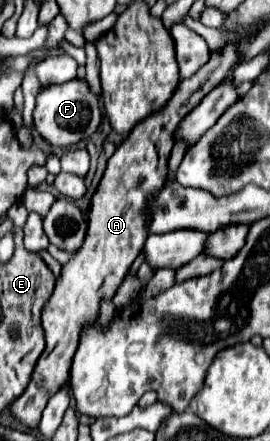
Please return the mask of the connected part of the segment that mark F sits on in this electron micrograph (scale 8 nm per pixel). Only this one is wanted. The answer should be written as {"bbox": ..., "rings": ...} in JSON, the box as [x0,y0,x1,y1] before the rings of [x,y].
{"bbox":[34,79,102,147],"rings":[[[72,79],[62,85],[44,87],[36,99],[34,109],[34,125],[38,133],[56,147],[68,147],[72,143],[78,143],[82,139],[88,139],[94,135],[98,125],[102,123],[102,111],[100,111],[100,95],[92,93],[86,79]]]}

